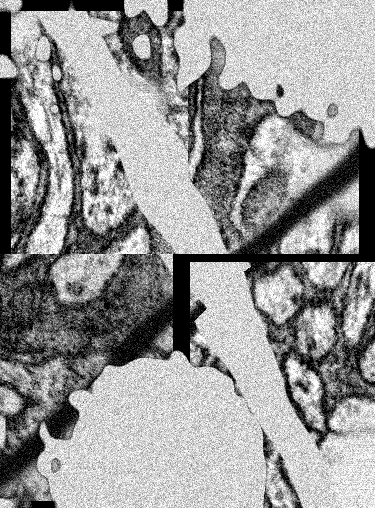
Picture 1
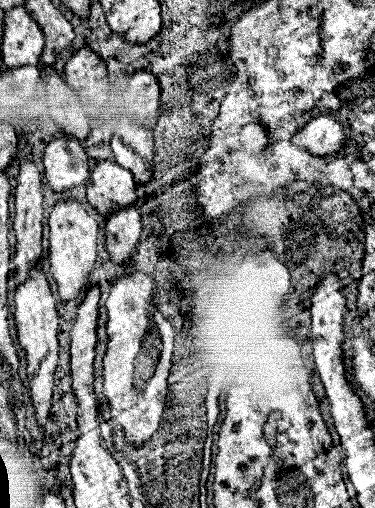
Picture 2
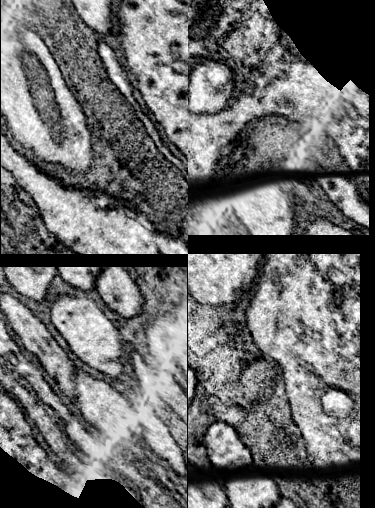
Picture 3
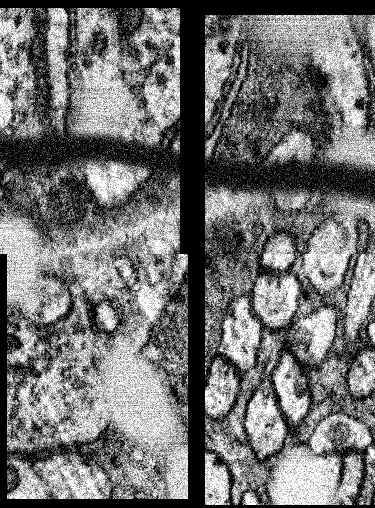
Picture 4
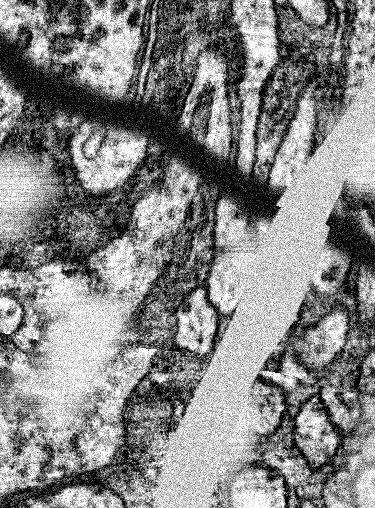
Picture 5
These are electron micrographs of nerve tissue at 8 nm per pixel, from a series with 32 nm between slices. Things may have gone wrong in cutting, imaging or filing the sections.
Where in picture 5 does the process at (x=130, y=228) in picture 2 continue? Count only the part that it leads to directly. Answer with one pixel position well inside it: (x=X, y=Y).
(x=232, y=218)

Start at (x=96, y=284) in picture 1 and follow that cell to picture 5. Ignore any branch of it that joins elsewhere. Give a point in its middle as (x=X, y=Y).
(x=117, y=144)

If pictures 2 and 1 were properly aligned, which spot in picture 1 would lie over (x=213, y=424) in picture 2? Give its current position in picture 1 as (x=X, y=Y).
(x=194, y=115)

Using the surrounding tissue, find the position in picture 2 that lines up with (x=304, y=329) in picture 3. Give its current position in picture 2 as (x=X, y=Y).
(x=275, y=62)

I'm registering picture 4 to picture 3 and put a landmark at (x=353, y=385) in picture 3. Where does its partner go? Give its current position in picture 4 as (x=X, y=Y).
(x=83, y=315)

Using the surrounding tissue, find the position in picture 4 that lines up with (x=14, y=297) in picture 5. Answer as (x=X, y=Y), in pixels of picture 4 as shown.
(x=63, y=278)

